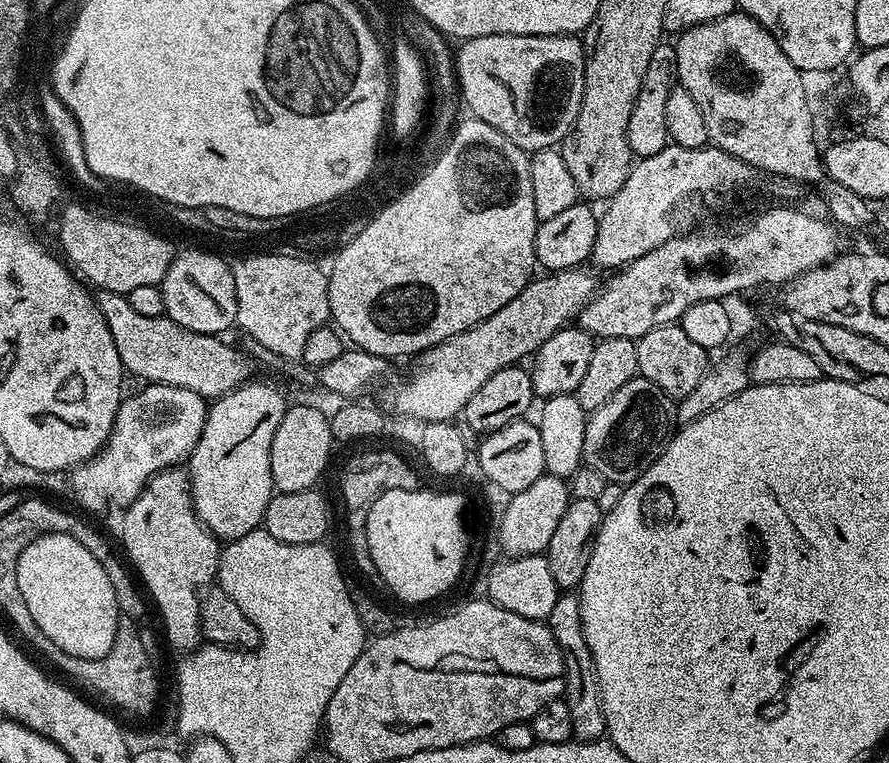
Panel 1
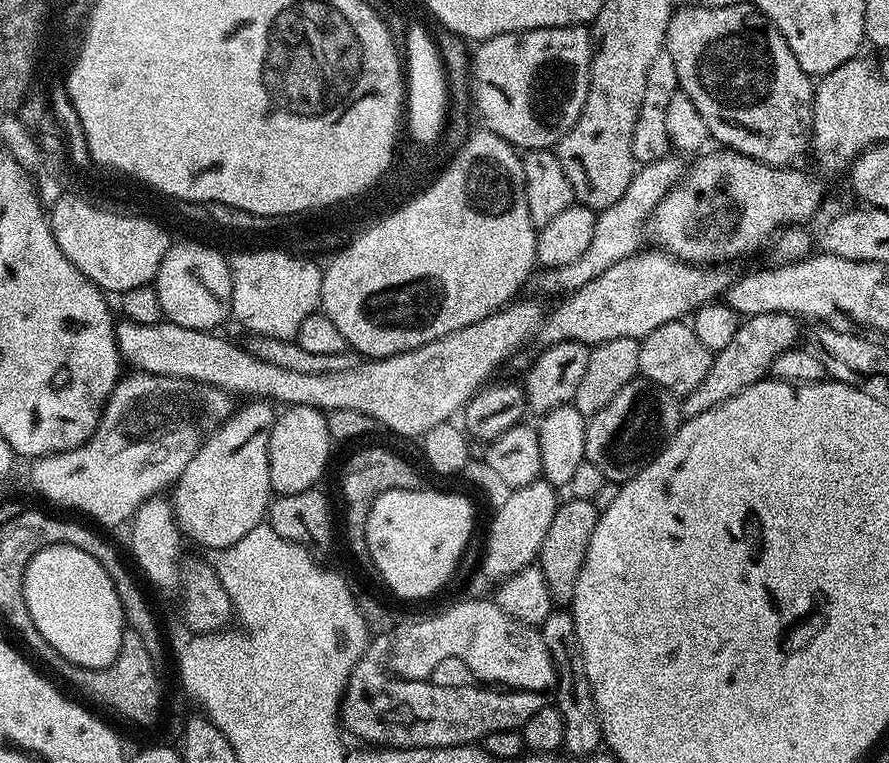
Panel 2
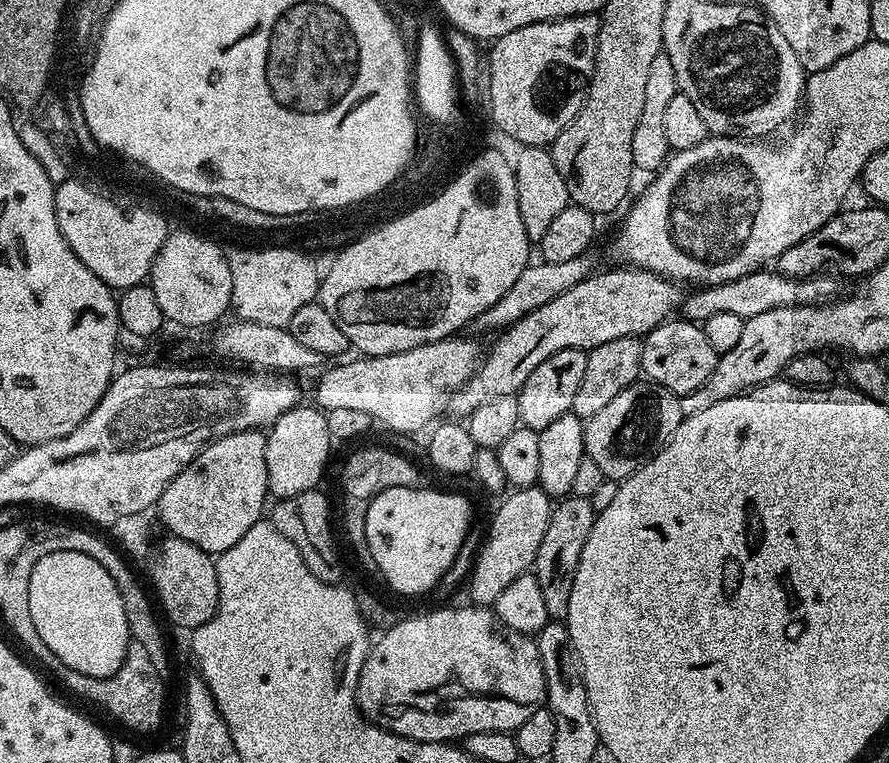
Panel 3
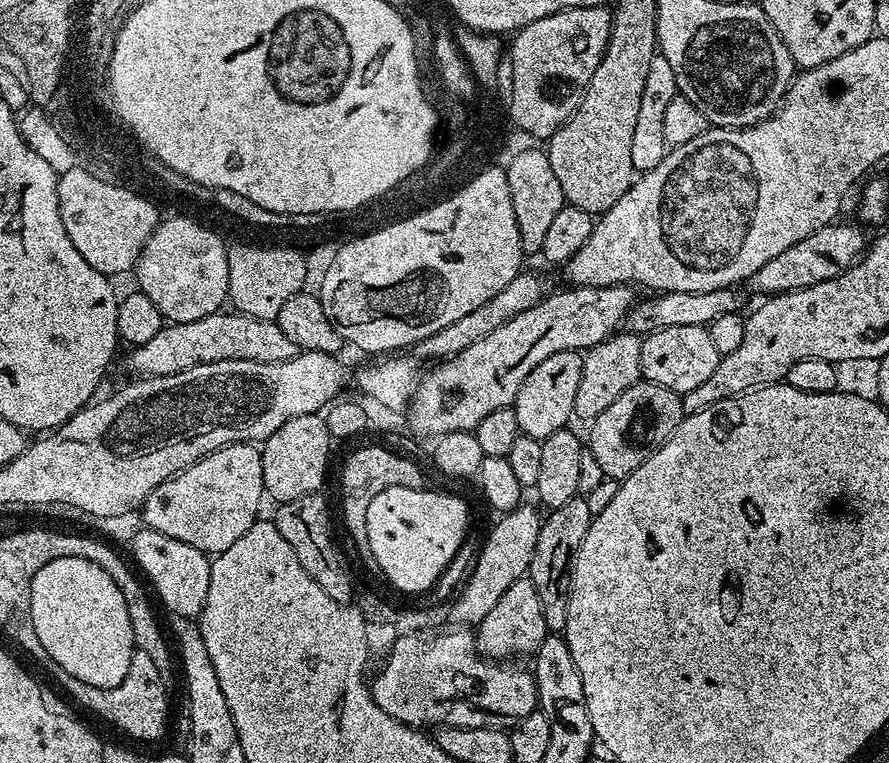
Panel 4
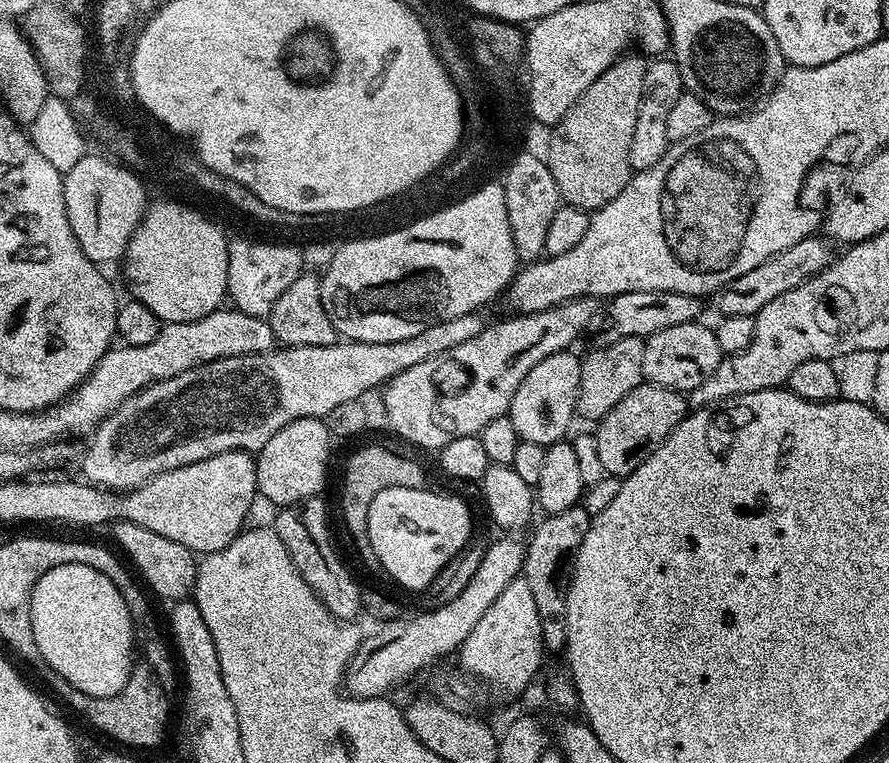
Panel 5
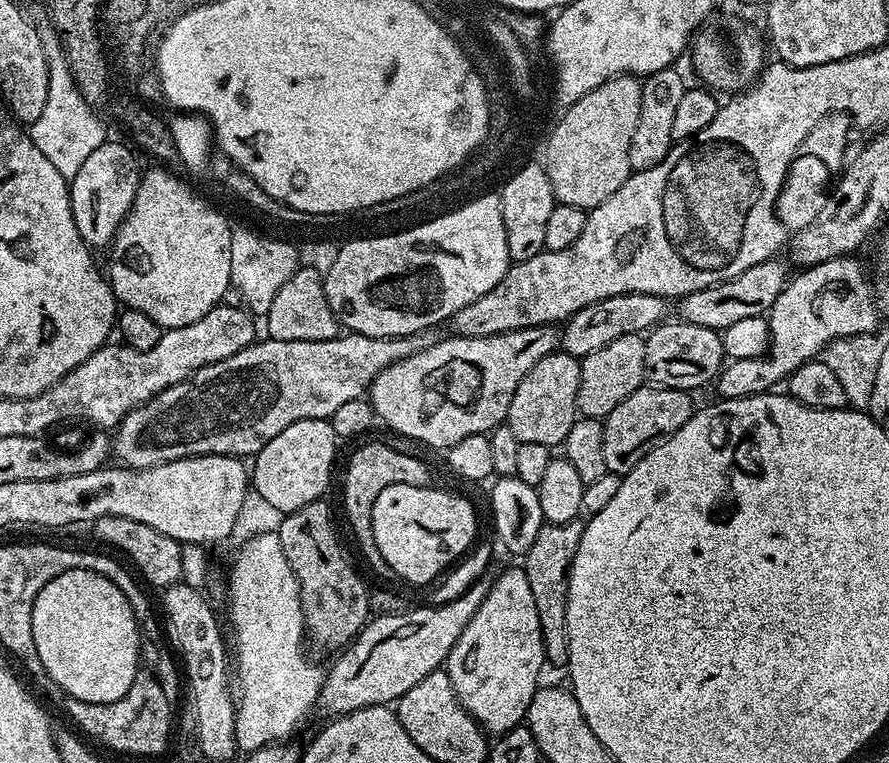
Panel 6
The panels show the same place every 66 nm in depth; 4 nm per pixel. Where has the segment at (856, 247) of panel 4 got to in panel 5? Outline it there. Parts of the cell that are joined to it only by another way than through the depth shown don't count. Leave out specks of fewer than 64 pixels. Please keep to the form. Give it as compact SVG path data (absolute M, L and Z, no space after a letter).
M819 235L807 236L794 246L766 258L762 266L754 266L754 270L746 270L746 274L723 284L711 293L710 301L712 300L713 306L720 311L721 317L755 317L756 313L762 310L762 306L766 306L766 302L774 302L778 294L786 294L786 290L794 290L794 286L802 286L802 282L826 270L834 259L831 247L833 248L833 245Z

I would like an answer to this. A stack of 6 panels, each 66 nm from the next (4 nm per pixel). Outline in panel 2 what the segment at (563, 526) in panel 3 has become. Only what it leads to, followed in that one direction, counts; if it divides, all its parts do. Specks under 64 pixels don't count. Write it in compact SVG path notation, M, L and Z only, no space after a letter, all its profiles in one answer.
M571 498L557 503L554 522L550 522L550 530L546 530L546 542L542 542L542 550L538 557L538 567L542 570L542 578L546 578L546 590L550 590L553 605L571 605L574 590L578 586L578 574L582 570L582 562L586 558L586 550L590 546L590 534L594 534L596 525L595 503L591 500L573 500Z

